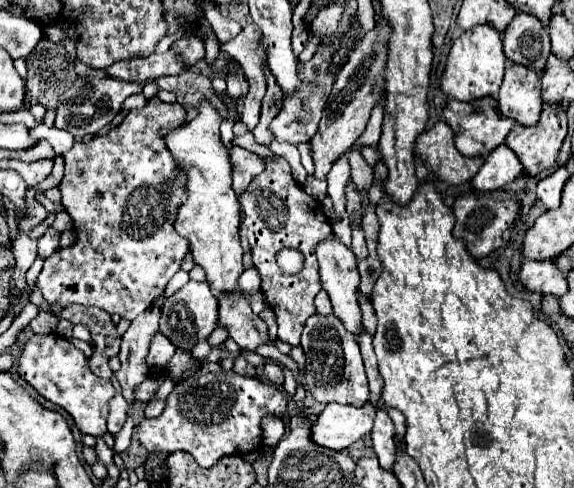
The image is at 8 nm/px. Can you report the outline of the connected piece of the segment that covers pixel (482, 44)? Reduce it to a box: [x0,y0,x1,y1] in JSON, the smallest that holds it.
[441,24,505,102]

